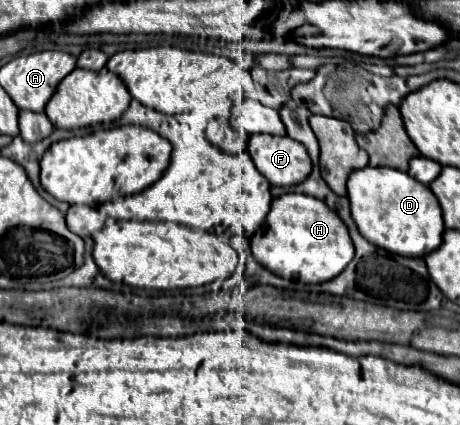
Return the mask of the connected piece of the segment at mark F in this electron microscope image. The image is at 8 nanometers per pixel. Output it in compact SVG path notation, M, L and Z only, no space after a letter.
M254 134L248 140L248 152L258 172L274 186L300 184L312 170L306 148L288 136Z

